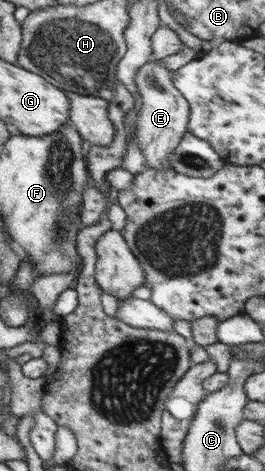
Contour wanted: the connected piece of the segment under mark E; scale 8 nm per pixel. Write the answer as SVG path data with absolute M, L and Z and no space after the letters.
M160 61L147 62L136 75L136 86L143 102L137 117L137 142L147 160L147 167L155 170L171 169L171 154L179 146L188 130L190 106L187 99L174 88L172 72L161 66Z

